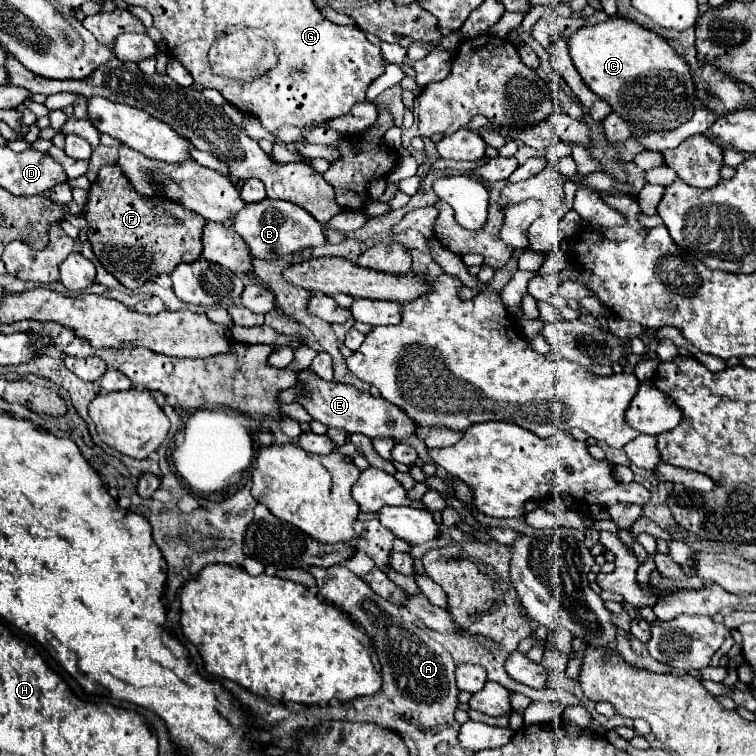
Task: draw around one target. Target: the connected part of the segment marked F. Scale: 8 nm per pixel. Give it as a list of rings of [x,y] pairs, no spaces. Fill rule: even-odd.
[[[117,165],[101,167],[97,181],[89,191],[85,219],[89,223],[89,241],[93,245],[95,257],[127,289],[137,289],[153,275],[169,273],[177,263],[189,263],[201,255],[201,223],[205,223],[205,219],[193,211],[189,213],[177,203],[169,203],[167,199],[141,199],[141,195],[129,187],[129,181],[121,175]]]

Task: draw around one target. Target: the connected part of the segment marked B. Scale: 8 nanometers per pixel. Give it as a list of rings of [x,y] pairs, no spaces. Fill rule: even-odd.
[[[263,199],[259,203],[245,203],[243,209],[227,221],[227,225],[237,231],[237,235],[249,247],[249,255],[257,259],[277,259],[281,255],[289,255],[305,247],[319,247],[325,243],[321,223],[315,221],[305,209],[289,201]]]

